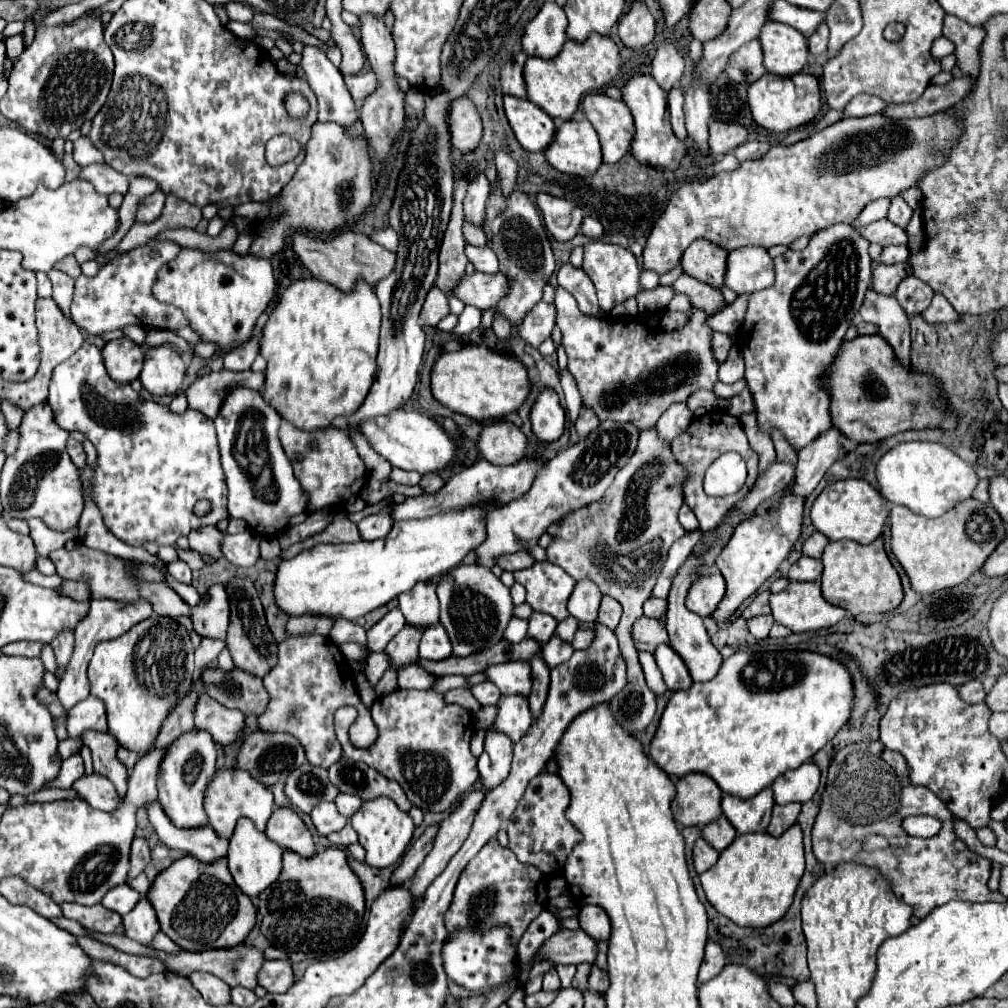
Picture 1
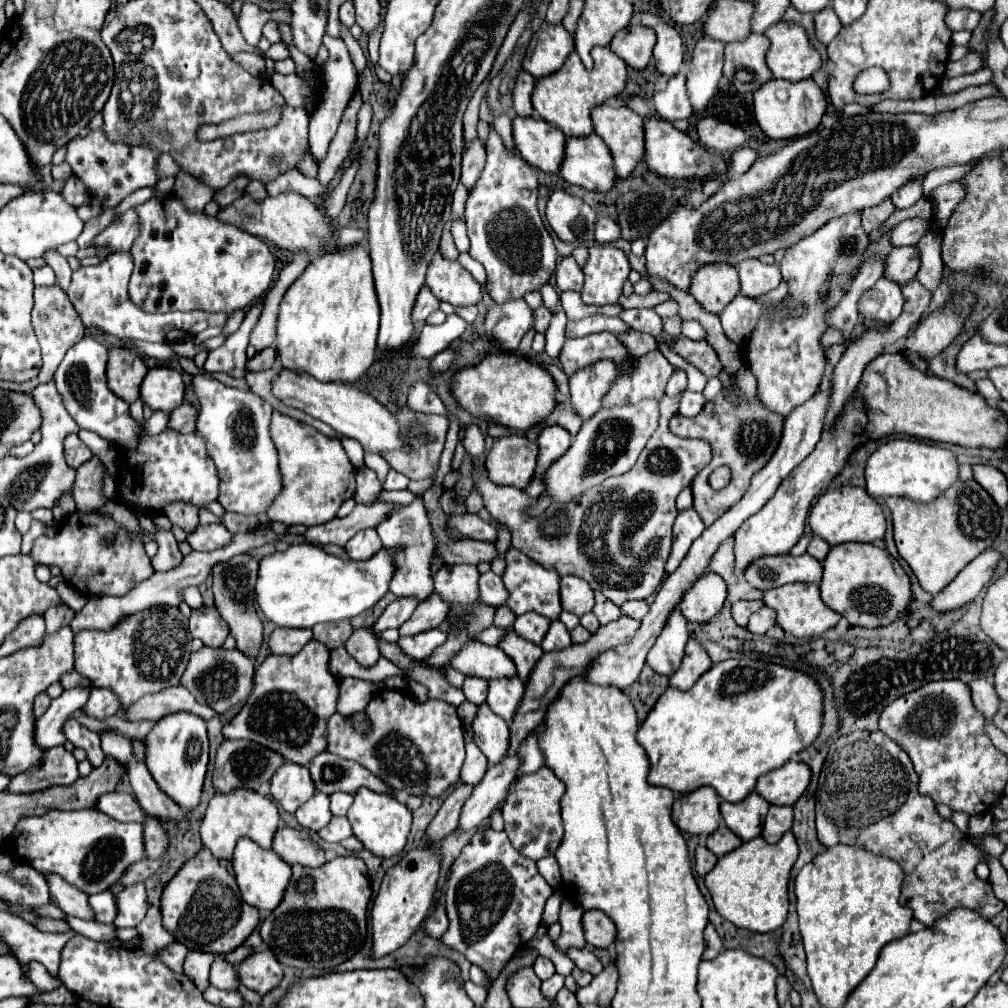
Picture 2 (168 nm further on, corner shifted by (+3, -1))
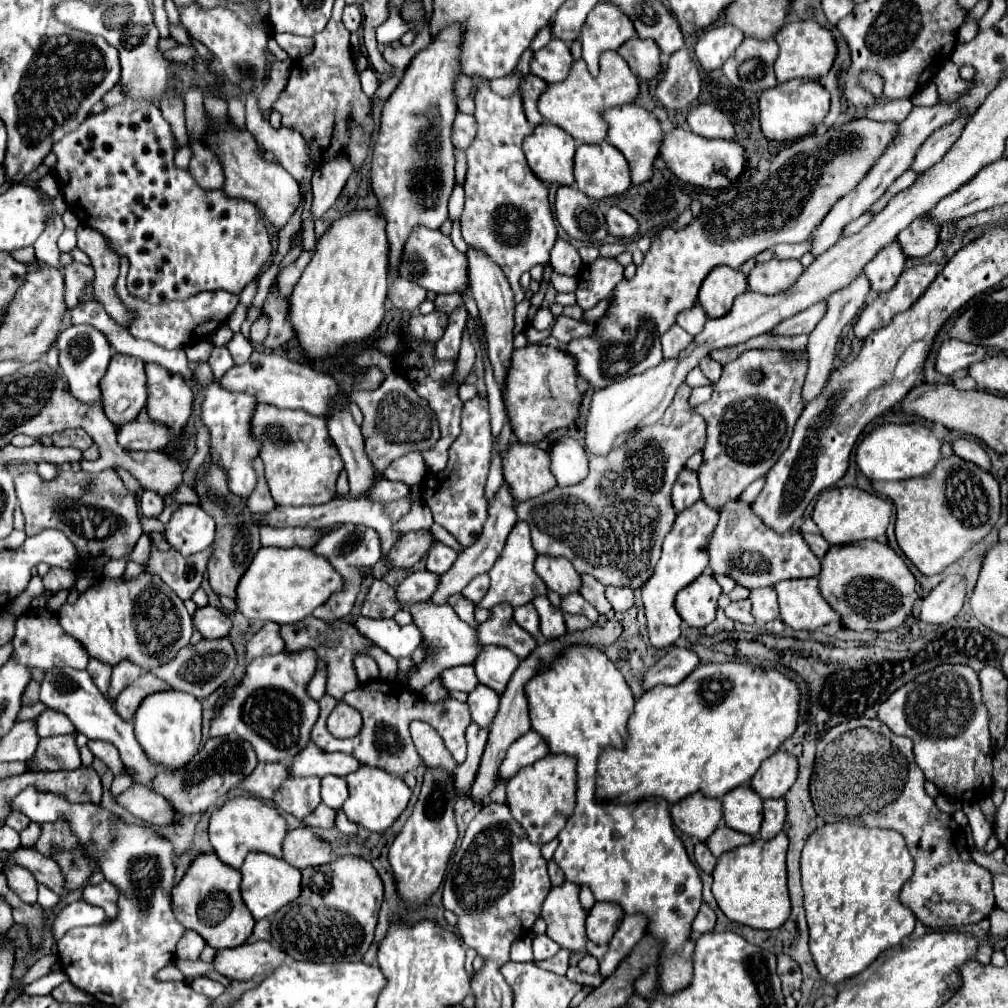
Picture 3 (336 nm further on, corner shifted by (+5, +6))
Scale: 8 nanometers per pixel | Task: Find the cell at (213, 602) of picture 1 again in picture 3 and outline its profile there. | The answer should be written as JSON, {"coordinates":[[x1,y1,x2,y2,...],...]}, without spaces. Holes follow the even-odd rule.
{"coordinates":[[208,605,204,609,196,609,194,627,202,633,204,639,220,639,220,637,228,637,232,629,232,621,226,613]]}

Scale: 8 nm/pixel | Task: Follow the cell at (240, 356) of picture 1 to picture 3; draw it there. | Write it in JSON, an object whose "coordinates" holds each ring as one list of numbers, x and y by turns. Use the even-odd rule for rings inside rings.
{"coordinates":[[262,315,258,321,254,321,254,325,250,329,250,341,256,347,260,347,266,339,266,333,268,333,268,319,266,319,266,315]]}

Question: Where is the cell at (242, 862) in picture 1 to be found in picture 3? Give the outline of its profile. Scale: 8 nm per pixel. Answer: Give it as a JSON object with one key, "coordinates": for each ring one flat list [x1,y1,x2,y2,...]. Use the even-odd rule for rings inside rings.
{"coordinates":[[248,853,240,873,242,873,242,889,240,889,242,899,256,921,266,919,274,915,278,909,282,909,284,905,292,903,302,889,300,887,302,873,298,869,292,869,292,865,288,865,284,859,268,857,266,853]]}

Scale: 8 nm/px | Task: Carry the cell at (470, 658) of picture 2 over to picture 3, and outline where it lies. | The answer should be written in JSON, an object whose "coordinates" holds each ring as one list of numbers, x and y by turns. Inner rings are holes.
{"coordinates":[[430,599,422,603,414,603,410,605,410,615,412,615,412,623,422,633,422,645,426,649,426,659,420,665,416,665,414,673,408,679,408,689,412,693,420,693,444,669,456,665,472,665,472,661,476,661,476,653,480,651,480,645,476,645,476,631,468,623,460,621,448,603,436,605]]}

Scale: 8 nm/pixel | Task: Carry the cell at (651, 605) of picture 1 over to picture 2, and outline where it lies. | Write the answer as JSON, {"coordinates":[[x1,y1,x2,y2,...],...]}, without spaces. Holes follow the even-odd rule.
{"coordinates":[[634,600,634,602,628,602,628,604,622,604,622,614,626,614,626,616,630,616,630,618,636,618,636,620,642,620,646,614,648,614,648,610,650,610,650,604,646,602,646,600]]}

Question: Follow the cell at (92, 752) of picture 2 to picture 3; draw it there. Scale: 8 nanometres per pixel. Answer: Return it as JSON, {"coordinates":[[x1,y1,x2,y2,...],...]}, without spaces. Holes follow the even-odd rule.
{"coordinates":[[46,709,44,713,40,713,36,719,36,733,40,737,50,737,50,735,64,735,64,733,72,733,74,725,68,721,68,717,64,717,64,713,56,713,52,709]]}

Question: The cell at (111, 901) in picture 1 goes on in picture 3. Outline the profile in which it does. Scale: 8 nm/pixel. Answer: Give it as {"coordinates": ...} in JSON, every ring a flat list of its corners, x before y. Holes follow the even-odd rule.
{"coordinates":[[72,901,70,905,66,905,54,919,52,923,52,933,54,933,54,941,60,941,64,937,64,933,72,927,78,925,98,925,106,919,102,909,96,909,92,905,88,905,86,901]]}

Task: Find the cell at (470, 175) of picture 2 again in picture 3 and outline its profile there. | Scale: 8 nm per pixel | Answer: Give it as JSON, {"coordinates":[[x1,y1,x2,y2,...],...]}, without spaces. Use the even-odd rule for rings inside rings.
{"coordinates":[[456,113,452,125,452,143,460,149,466,149,472,143,474,135,476,135,476,119,466,113]]}

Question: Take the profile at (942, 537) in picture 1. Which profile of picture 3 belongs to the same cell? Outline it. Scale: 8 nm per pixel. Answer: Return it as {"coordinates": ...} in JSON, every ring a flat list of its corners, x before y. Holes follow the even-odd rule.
{"coordinates":[[956,455,944,457,924,477,912,477,904,481,872,481,872,487,882,497,892,499,896,505,896,539,904,555,924,573,942,573,948,565,960,559,974,543,990,533,1000,515,998,481],[950,475,950,497,946,493,946,481]]}

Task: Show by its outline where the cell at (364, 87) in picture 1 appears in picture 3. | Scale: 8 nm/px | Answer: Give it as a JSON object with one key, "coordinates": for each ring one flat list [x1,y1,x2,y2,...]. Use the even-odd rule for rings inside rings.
{"coordinates":[[390,9,390,17,388,21,384,21,378,29,376,29,376,39,380,45,392,45,396,43,410,27,406,25,406,21,400,17,400,9]]}

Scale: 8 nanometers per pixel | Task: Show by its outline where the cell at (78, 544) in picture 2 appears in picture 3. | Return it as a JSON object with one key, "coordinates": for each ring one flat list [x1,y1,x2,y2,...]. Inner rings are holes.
{"coordinates":[[28,469,14,475,14,485,26,517,26,535,34,535,44,527,60,529,68,539,72,539,72,543,76,543,80,563,100,555,108,555,110,559,130,555,138,537,142,535,136,493,124,487,114,469,104,469,98,473,62,469,52,481,44,481,36,469],[62,501,70,503,62,507]]}

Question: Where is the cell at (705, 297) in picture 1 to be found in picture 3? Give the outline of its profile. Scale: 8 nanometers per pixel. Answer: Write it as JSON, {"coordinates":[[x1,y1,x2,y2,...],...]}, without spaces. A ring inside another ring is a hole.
{"coordinates":[[604,299,604,301,600,301,598,305,594,305,592,309,588,309,588,311,584,311,584,321,586,323,596,323,602,315,604,315,604,311,606,311,606,307,608,307,608,299]]}

